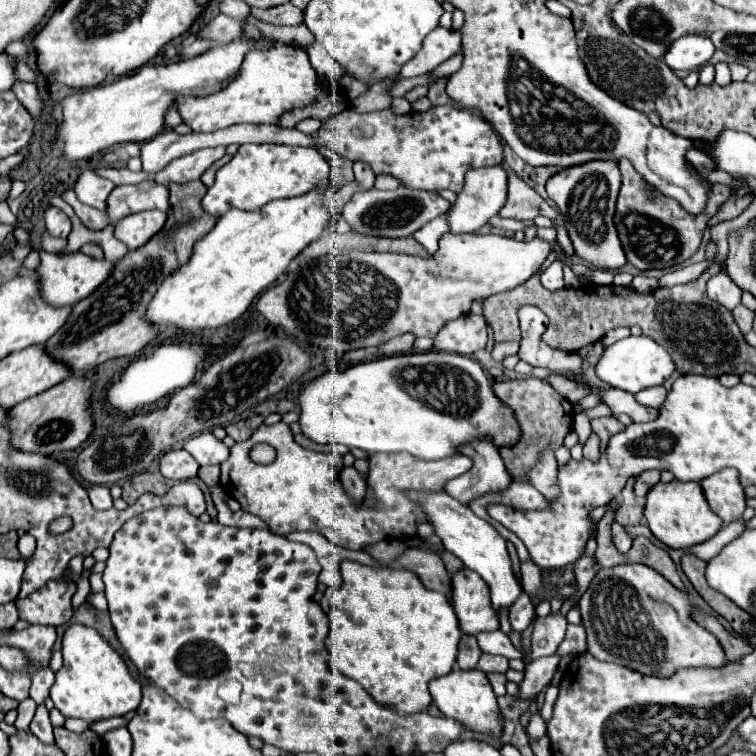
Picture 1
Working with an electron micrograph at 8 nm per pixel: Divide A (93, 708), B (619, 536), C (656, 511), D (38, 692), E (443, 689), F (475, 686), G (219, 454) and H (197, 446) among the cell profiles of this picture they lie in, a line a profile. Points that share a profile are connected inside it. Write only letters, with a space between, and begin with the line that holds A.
A
B
C
D
E F
G H

